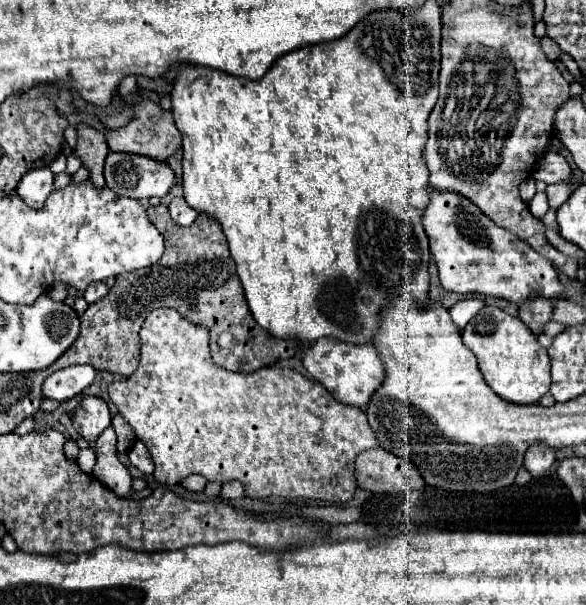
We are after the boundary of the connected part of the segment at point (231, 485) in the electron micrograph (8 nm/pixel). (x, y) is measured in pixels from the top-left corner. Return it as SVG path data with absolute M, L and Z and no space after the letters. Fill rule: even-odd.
M226 482L224 486L222 486L222 498L242 498L246 494L246 488L244 488L244 484L242 482Z

